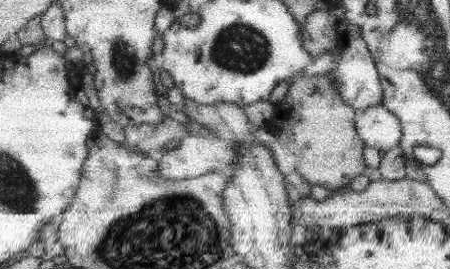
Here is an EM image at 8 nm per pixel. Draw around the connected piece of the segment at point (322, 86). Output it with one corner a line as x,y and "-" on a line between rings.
322,75
320,81
294,77
294,81
298,89
295,88
295,93
288,91
286,98
275,105
276,113
268,126
284,146
303,151
298,155
301,161
296,172
306,182
325,188
329,194
345,190
366,169
364,147
367,145
356,127
357,110
342,99
335,77

